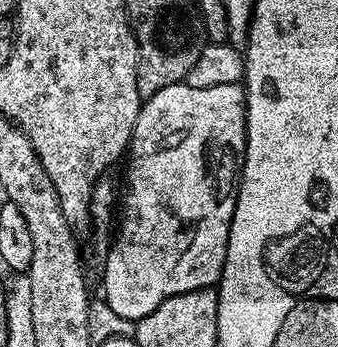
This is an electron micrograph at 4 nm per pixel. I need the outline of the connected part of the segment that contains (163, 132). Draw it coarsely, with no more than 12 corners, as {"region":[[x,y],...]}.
{"region":[[240,83],[143,100],[104,302],[215,288],[240,190]]}

